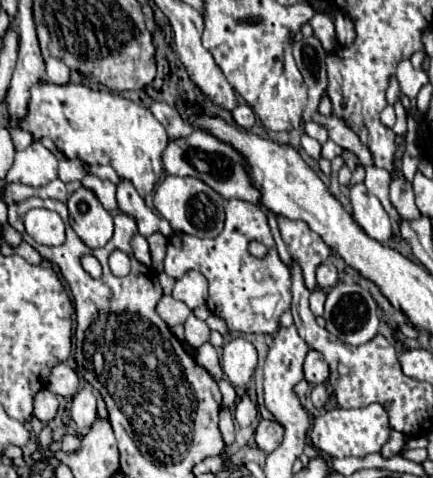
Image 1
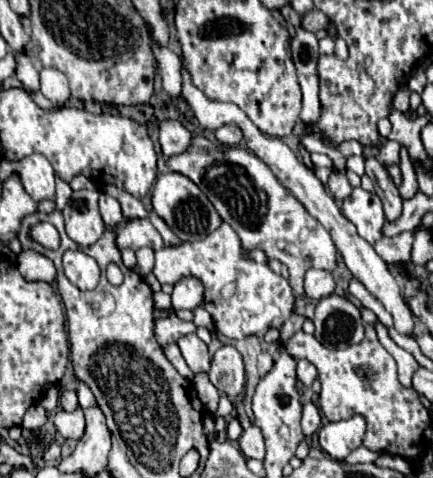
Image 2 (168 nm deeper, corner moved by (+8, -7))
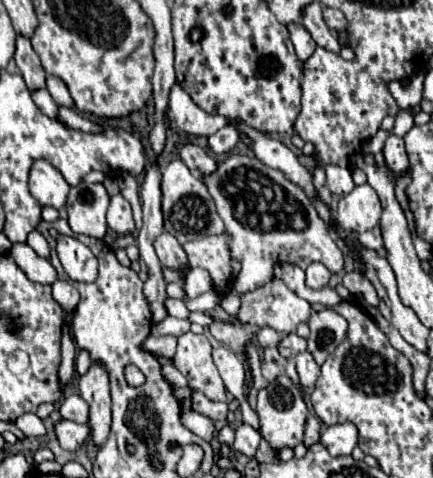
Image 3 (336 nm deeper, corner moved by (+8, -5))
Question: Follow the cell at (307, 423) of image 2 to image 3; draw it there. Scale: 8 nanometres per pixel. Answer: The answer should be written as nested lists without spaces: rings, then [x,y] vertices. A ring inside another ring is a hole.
[[[310,416],[306,422],[306,434],[304,434],[304,446],[310,448],[320,440],[320,420],[316,416]]]

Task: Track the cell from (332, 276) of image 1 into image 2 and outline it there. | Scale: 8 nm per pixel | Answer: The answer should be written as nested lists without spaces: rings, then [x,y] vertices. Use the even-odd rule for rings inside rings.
[[[310,268],[304,276],[304,292],[308,298],[324,298],[334,292],[334,278],[326,270],[314,270]]]

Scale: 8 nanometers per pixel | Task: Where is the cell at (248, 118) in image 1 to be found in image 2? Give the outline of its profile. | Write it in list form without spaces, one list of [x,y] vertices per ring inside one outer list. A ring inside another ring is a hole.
[[[226,124],[226,126],[218,128],[214,134],[216,134],[218,142],[222,142],[224,146],[238,146],[242,142],[242,138],[244,138],[240,128],[236,128],[234,124]]]

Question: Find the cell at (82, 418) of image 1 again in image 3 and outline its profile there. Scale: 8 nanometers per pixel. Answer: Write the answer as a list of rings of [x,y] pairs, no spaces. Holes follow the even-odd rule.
[[[60,420],[56,424],[58,442],[64,450],[70,450],[70,452],[80,450],[80,446],[86,442],[88,434],[90,434],[88,424],[76,424],[76,422],[70,422],[70,420]]]

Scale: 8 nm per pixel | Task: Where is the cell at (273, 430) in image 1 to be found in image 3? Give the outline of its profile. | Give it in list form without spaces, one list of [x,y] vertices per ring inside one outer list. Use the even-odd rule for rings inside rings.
[[[240,424],[234,432],[236,432],[236,438],[234,438],[232,450],[240,452],[240,454],[244,454],[248,458],[254,458],[258,442],[260,442],[260,434],[248,424]]]

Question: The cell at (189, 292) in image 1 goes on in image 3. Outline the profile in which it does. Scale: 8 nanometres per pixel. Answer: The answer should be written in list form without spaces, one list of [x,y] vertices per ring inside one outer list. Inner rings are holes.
[[[192,268],[184,280],[184,290],[190,298],[196,298],[208,290],[212,290],[212,278],[204,268]]]

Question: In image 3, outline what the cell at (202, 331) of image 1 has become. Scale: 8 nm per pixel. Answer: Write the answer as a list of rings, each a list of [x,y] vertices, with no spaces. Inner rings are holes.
[[[186,332],[178,338],[174,366],[188,378],[190,386],[208,400],[226,400],[224,382],[212,362],[212,346],[206,334]]]

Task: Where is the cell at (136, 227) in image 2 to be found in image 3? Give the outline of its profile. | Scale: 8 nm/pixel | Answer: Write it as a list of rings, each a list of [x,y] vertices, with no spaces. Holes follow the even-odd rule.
[[[162,232],[156,242],[154,242],[156,254],[160,258],[160,262],[170,268],[170,270],[180,270],[186,264],[186,254],[182,244],[168,232]]]

